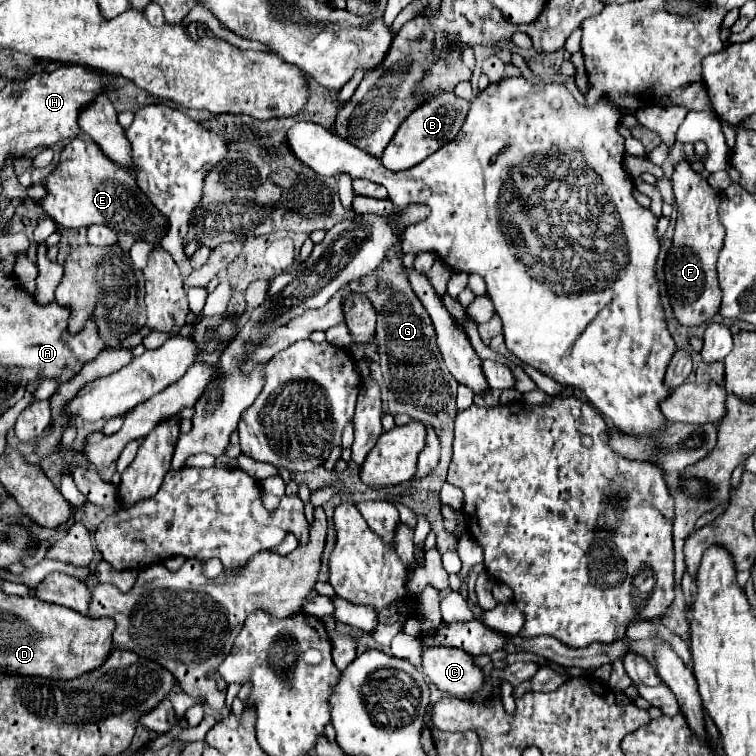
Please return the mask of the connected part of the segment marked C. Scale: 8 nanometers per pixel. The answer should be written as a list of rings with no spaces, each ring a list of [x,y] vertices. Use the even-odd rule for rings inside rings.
[[[457,647],[425,649],[421,659],[425,675],[437,685],[439,691],[451,697],[473,695],[485,683],[481,667],[475,665],[467,651],[459,651]]]

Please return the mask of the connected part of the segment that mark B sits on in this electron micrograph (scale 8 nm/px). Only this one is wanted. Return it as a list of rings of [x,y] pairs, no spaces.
[[[443,93],[441,97],[435,97],[427,103],[423,103],[421,107],[417,107],[395,131],[391,143],[385,147],[383,151],[383,165],[391,171],[403,171],[409,169],[417,163],[421,163],[423,159],[427,159],[431,153],[435,153],[437,149],[441,149],[445,143],[453,141],[457,137],[457,133],[461,131],[461,125],[467,117],[469,111],[469,101],[457,97],[455,93]]]

